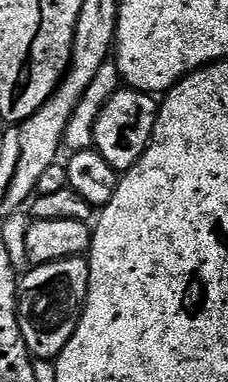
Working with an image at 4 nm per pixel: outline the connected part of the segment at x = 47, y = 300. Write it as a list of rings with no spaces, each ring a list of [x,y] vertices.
[[[84,257],[33,266],[20,279],[17,288],[19,332],[34,359],[55,360],[63,348],[67,348],[85,310],[88,291],[89,264]]]

